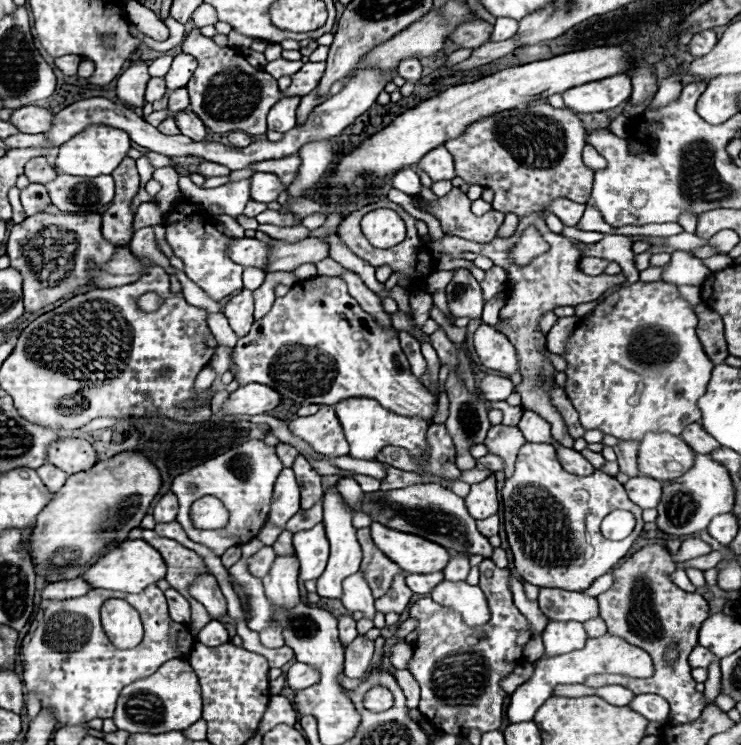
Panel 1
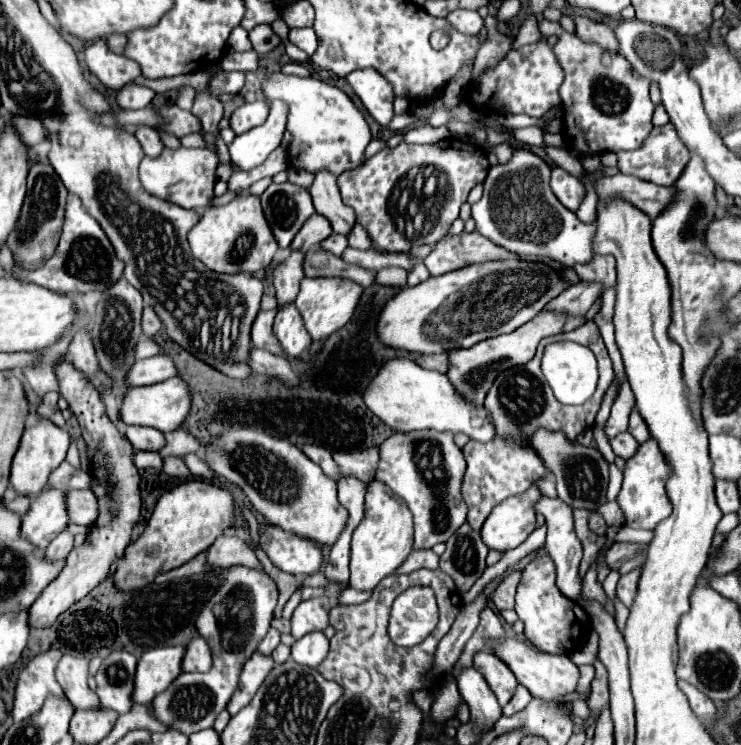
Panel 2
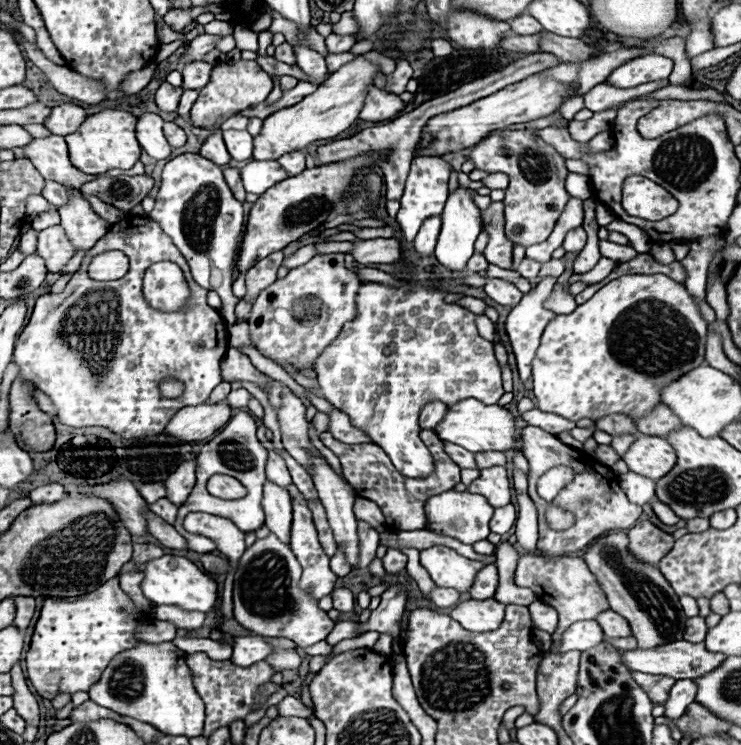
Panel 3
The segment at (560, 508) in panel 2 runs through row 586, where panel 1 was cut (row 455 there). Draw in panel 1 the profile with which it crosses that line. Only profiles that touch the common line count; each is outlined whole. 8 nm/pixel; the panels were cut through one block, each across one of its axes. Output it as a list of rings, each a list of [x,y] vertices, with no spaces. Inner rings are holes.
[[[560,448],[558,450],[558,460],[562,462],[562,466],[570,474],[576,474],[576,476],[590,476],[596,470],[580,452],[576,452],[572,448]]]

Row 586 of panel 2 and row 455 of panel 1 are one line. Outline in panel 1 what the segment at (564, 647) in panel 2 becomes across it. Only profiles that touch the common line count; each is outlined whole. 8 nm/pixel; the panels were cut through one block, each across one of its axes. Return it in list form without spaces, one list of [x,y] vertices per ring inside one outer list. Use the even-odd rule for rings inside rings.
[[[526,442],[520,448],[516,470],[502,488],[502,502],[504,502],[504,526],[514,554],[516,570],[526,582],[536,584],[540,588],[552,586],[552,588],[572,590],[572,592],[586,590],[598,576],[610,572],[612,566],[620,558],[624,558],[624,554],[630,550],[632,542],[638,538],[638,534],[644,528],[642,508],[636,508],[636,504],[628,500],[624,486],[616,478],[604,474],[602,470],[596,470],[592,476],[586,476],[586,478],[574,476],[562,468],[556,456],[556,448],[544,442]],[[612,510],[630,510],[636,516],[634,532],[628,538],[618,542],[608,540],[600,534],[600,524]]]

